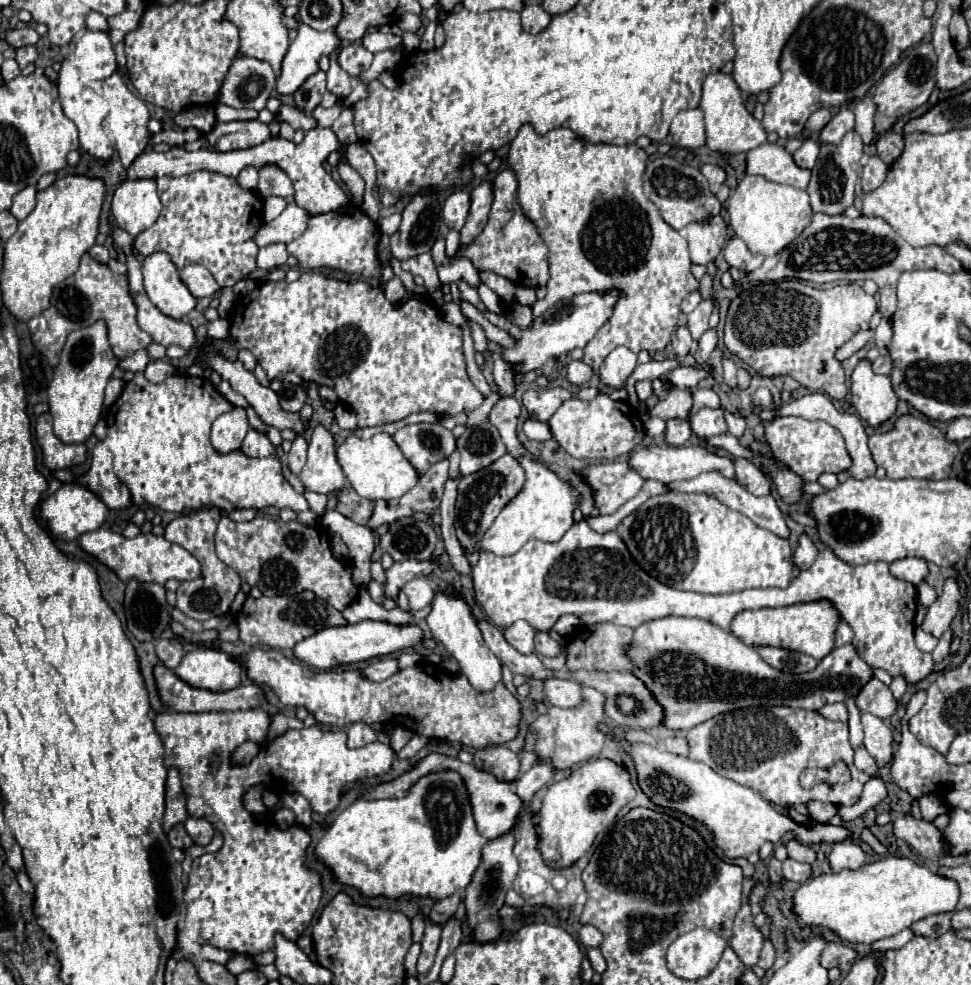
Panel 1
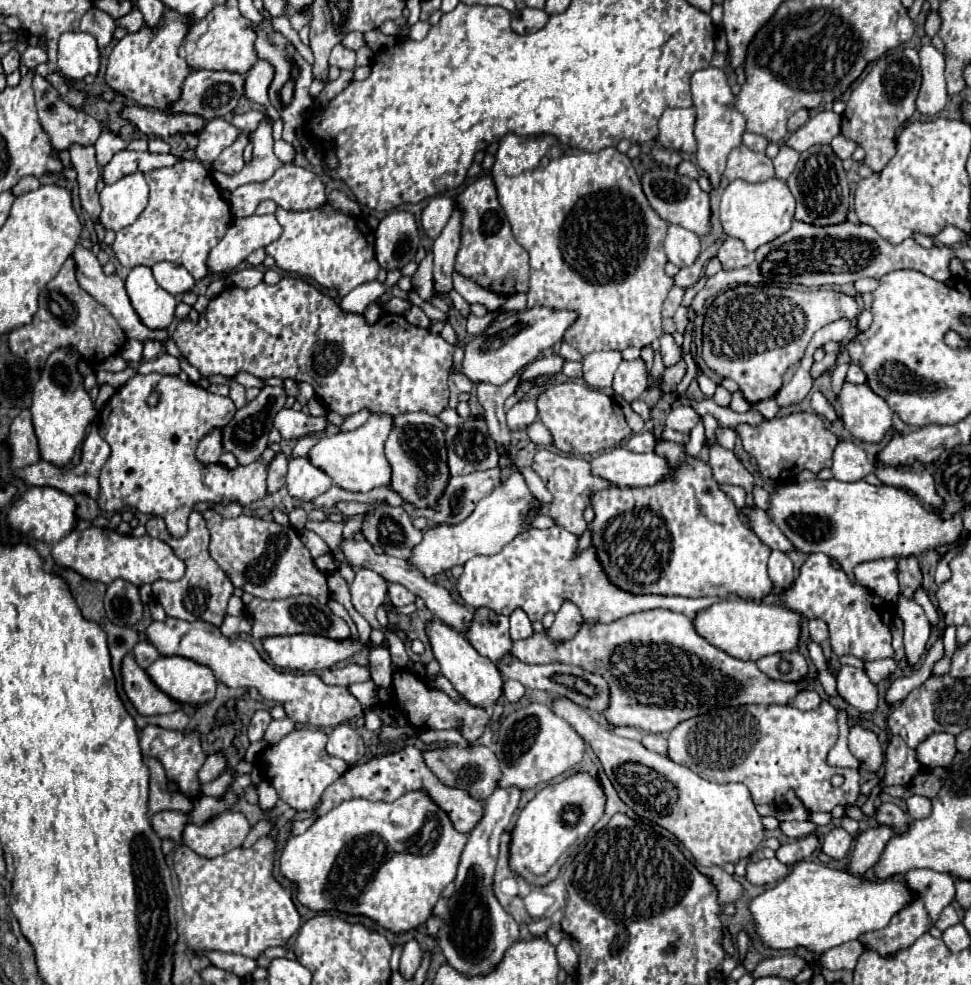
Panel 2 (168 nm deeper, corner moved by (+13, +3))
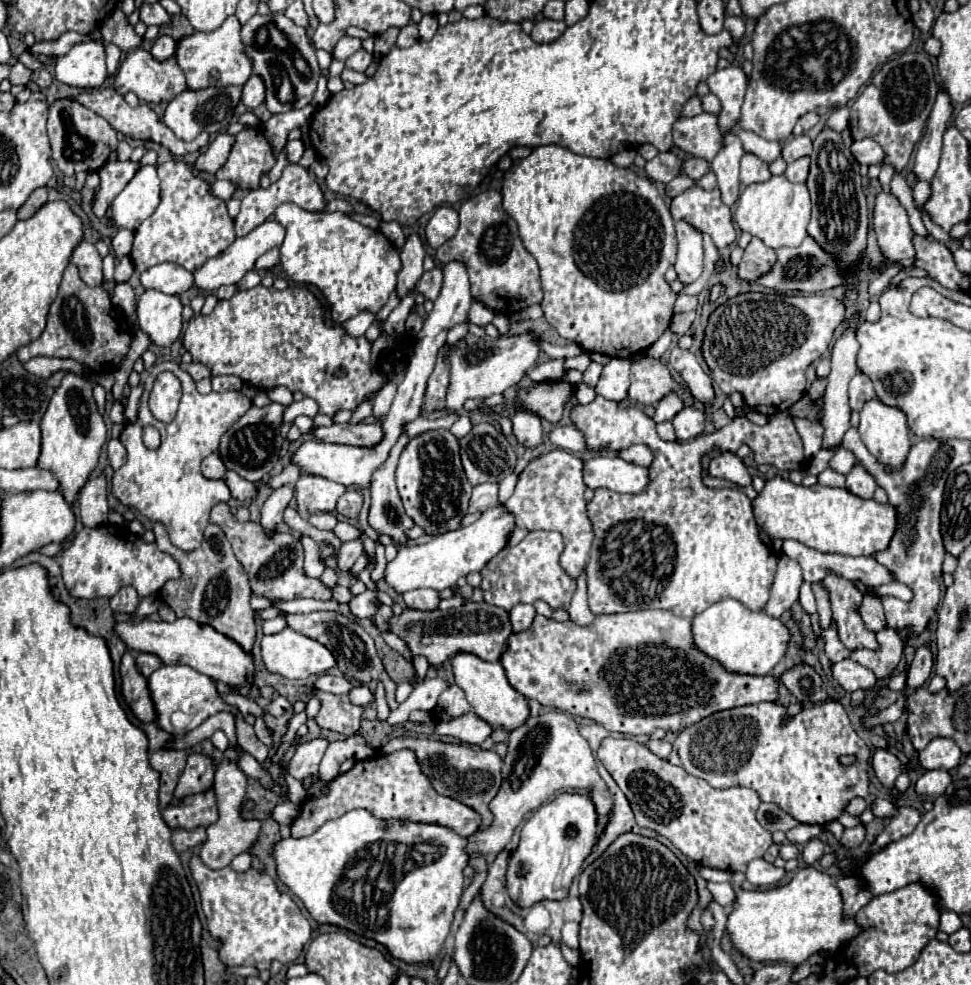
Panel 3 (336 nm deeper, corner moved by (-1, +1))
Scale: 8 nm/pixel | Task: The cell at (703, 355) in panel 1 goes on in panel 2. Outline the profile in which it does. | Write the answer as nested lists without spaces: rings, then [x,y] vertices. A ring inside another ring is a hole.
[[[682,357],[674,367],[668,367],[668,369],[664,371],[662,389],[664,389],[664,391],[674,391],[674,387],[682,381],[684,375],[686,375],[686,361],[684,361],[684,357]]]

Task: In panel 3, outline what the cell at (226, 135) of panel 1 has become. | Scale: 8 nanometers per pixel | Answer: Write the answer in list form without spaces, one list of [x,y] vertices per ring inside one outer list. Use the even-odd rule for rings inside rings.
[[[218,135],[210,145],[208,149],[204,149],[198,159],[194,161],[194,169],[200,171],[200,173],[216,173],[228,159],[228,153],[234,145],[234,137],[232,135]]]

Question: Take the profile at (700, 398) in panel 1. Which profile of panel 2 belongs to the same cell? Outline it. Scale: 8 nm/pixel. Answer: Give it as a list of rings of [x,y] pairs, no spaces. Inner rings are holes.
[[[704,415],[702,423],[706,427],[706,443],[710,447],[710,467],[714,471],[714,477],[718,483],[728,483],[728,485],[738,485],[746,493],[752,493],[754,489],[754,477],[748,473],[748,469],[740,463],[740,459],[734,455],[734,451],[724,449],[718,445],[714,431],[718,427],[718,421],[712,415]]]

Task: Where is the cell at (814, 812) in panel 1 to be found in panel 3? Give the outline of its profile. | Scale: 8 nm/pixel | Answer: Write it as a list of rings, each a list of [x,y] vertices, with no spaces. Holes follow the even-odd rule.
[[[760,803],[758,811],[756,811],[756,819],[770,833],[774,833],[774,831],[788,831],[788,829],[800,825],[796,819],[792,819],[788,813],[784,813],[780,807],[776,807],[772,803]]]

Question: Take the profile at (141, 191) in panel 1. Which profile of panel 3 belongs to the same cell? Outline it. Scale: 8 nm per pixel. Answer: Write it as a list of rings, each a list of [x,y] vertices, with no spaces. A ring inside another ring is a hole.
[[[154,165],[140,167],[132,181],[112,201],[112,217],[118,227],[136,231],[160,203],[160,181]]]

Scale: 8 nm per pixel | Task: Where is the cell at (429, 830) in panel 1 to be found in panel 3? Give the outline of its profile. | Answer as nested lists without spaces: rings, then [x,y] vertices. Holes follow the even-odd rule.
[[[354,809],[354,811],[350,811],[350,813],[346,813],[346,815],[338,817],[338,819],[332,819],[328,823],[324,823],[310,837],[302,837],[302,839],[294,839],[294,837],[280,839],[274,845],[272,857],[276,861],[278,879],[304,903],[304,907],[308,909],[310,917],[316,923],[320,923],[320,925],[336,925],[336,927],[348,929],[348,931],[352,931],[356,935],[374,939],[376,943],[380,943],[380,945],[384,945],[388,949],[388,953],[390,953],[392,959],[404,961],[408,965],[432,965],[436,961],[436,957],[440,955],[442,947],[444,947],[444,941],[446,941],[446,937],[450,933],[450,927],[452,927],[454,911],[458,909],[458,903],[460,903],[460,897],[462,897],[462,891],[464,891],[464,875],[462,875],[462,871],[468,865],[468,855],[464,853],[466,843],[468,843],[468,839],[456,835],[448,827],[424,825],[424,823],[412,823],[412,821],[382,821],[382,819],[376,819],[366,809]]]

